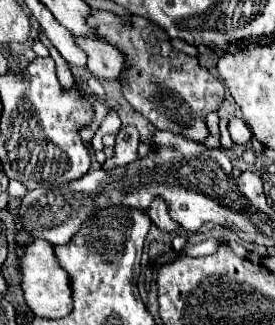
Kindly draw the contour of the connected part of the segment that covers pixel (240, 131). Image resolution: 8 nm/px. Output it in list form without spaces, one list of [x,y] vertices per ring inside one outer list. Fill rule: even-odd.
[[[229,121],[229,133],[231,133],[233,143],[239,143],[239,145],[249,143],[253,137],[245,121]]]

